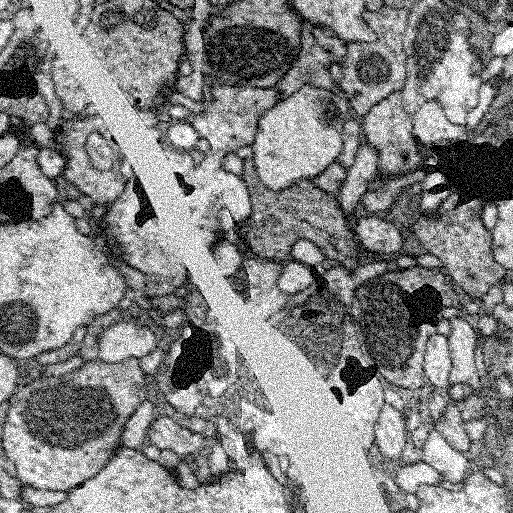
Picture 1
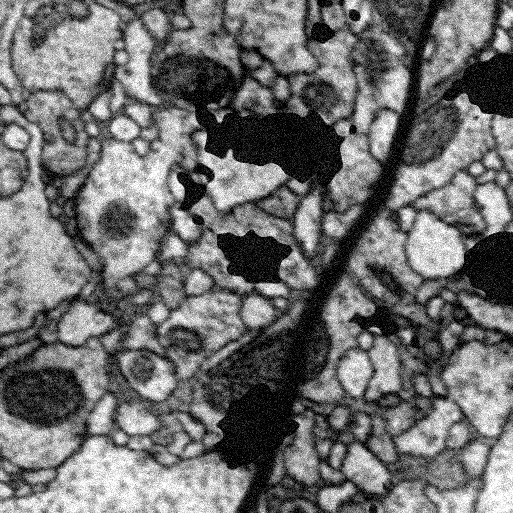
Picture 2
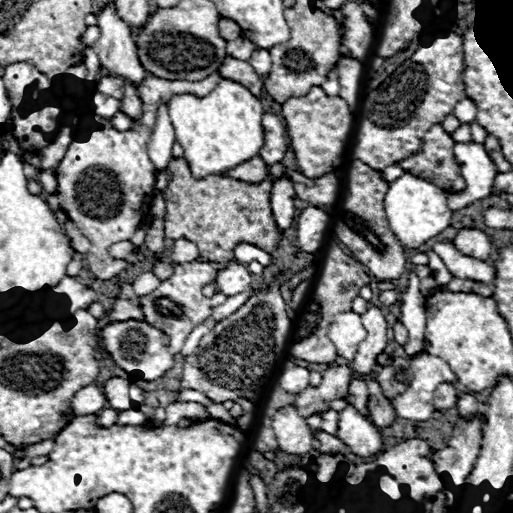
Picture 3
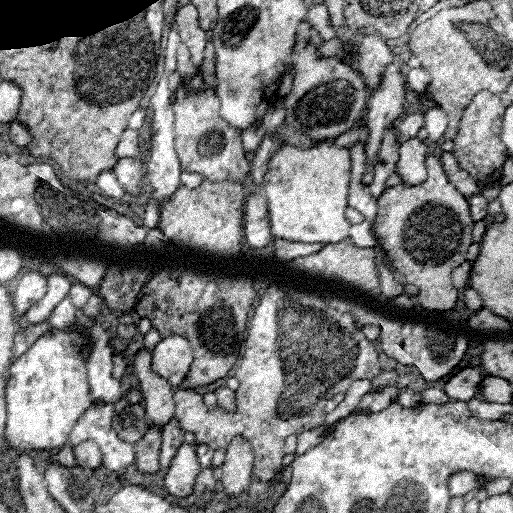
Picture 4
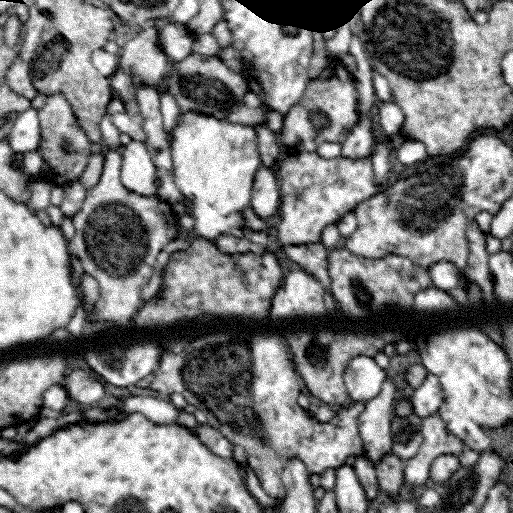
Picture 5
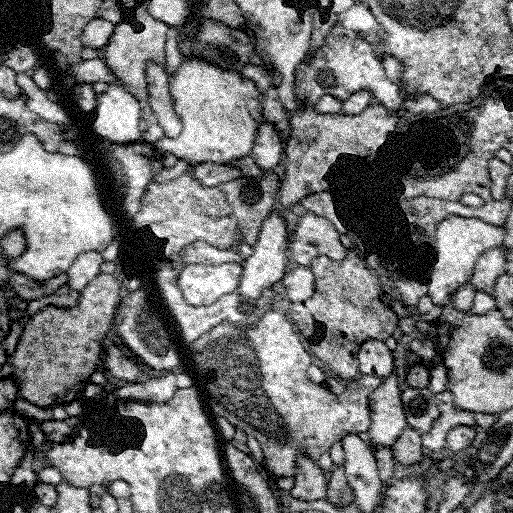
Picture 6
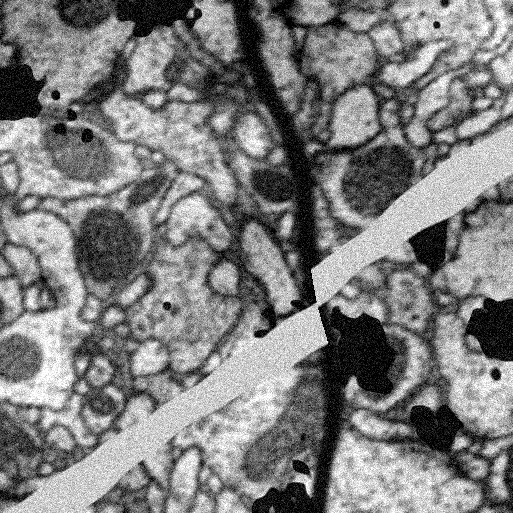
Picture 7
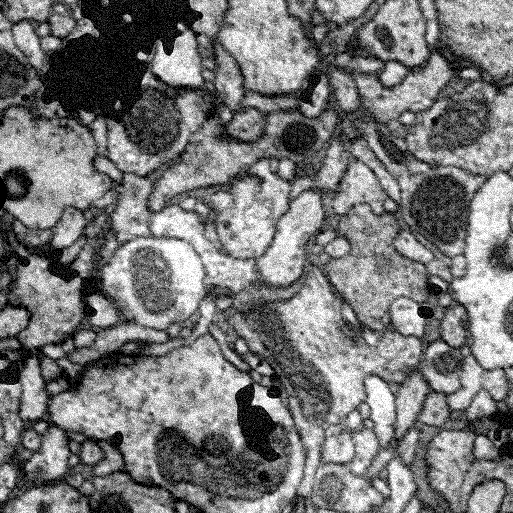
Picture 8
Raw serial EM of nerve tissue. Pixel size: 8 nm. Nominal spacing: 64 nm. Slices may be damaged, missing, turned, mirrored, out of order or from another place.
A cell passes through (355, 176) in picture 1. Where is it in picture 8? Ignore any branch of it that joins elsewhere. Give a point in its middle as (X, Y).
(283, 265)

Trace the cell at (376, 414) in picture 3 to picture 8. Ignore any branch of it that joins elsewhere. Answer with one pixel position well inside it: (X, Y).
(435, 413)

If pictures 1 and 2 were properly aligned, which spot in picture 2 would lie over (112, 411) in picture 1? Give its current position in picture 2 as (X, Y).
(81, 394)

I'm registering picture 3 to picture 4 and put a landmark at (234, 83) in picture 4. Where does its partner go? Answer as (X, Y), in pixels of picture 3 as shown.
(272, 15)

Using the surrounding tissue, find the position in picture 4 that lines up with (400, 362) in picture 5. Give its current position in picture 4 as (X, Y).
(133, 346)

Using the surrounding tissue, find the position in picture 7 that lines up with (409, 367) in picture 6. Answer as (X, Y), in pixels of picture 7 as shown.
(112, 366)

